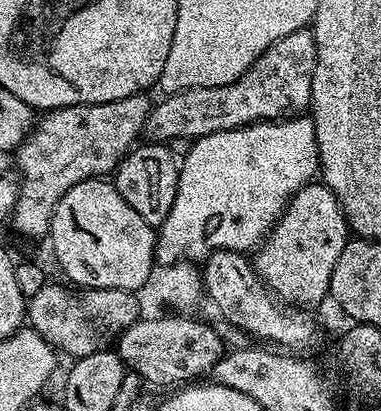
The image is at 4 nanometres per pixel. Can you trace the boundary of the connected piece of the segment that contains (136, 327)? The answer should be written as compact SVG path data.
M162 315L157 318L145 318L135 321L128 329L120 332L117 337L117 352L123 360L124 366L130 372L139 373L144 382L151 385L175 385L180 383L191 383L202 375L210 374L213 363L221 359L225 352L225 341L219 338L217 330L201 321L194 321L191 315Z

